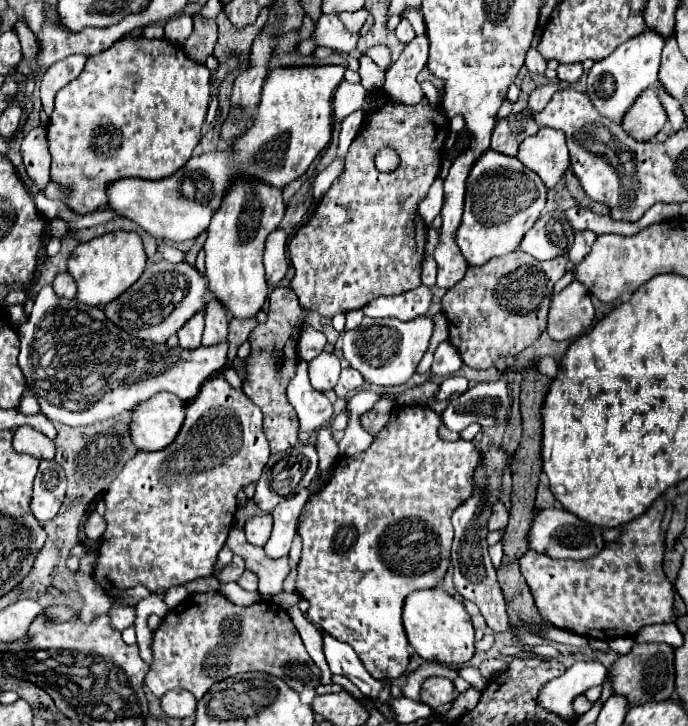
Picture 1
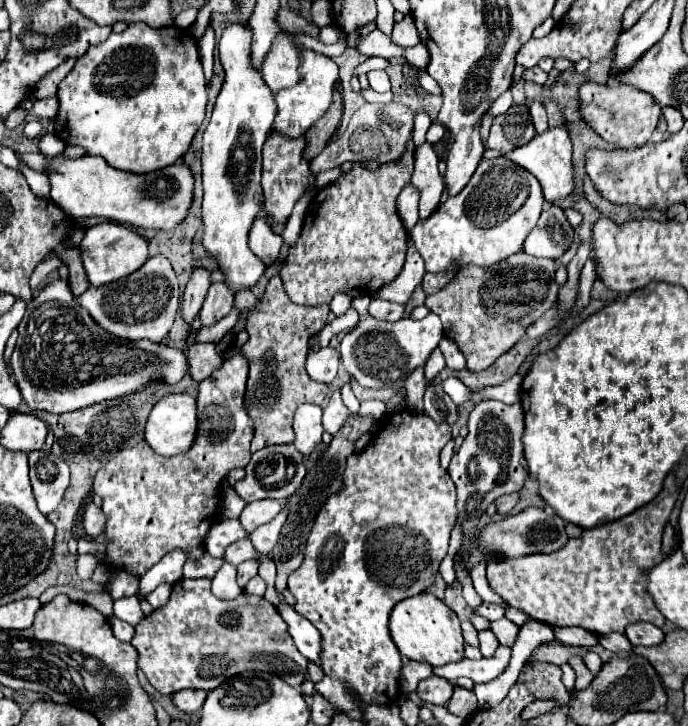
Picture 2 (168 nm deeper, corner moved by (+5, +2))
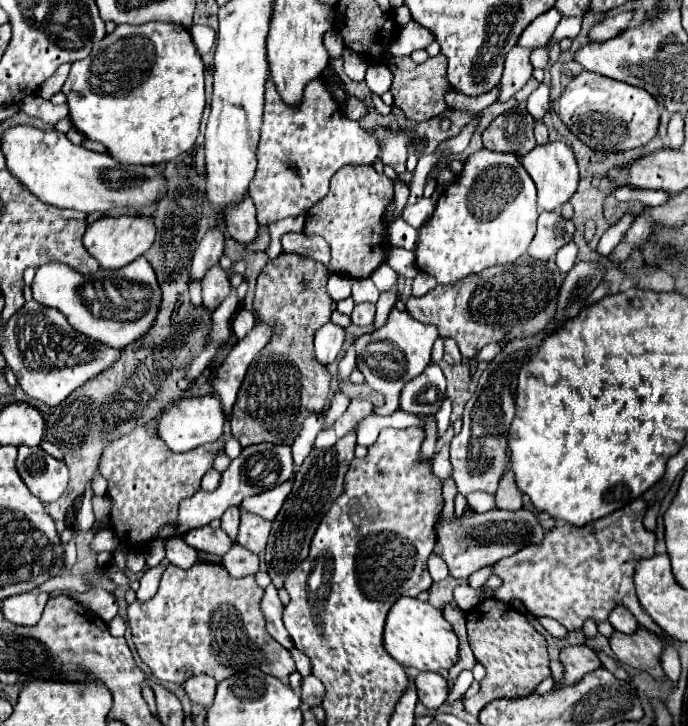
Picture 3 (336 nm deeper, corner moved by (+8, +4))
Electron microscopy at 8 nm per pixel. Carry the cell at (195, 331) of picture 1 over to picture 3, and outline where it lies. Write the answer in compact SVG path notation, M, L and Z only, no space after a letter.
M218 226L210 228L206 232L206 236L200 240L200 246L194 252L190 276L202 280L202 276L206 274L206 270L212 268L214 264L218 264L220 256L224 254L224 244L226 244L226 238L224 238L222 230Z

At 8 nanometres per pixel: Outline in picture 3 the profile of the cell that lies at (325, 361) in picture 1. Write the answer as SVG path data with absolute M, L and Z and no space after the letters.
M324 324L318 332L316 332L316 338L314 338L314 348L316 348L316 358L320 364L328 366L336 360L342 344L344 344L344 338L346 338L346 332L342 326L338 324Z

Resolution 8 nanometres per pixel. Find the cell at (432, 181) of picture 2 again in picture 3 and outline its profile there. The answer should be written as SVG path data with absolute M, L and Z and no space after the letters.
M422 198L418 200L416 204L412 206L406 206L404 208L404 220L414 226L414 228L420 228L422 224L426 224L434 212L434 200L432 198Z

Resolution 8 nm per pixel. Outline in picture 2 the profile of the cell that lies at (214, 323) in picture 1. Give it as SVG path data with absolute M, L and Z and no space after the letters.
M211 284L209 294L205 298L205 304L201 308L201 324L203 326L213 326L215 322L219 322L223 316L227 316L233 308L233 292L223 284Z

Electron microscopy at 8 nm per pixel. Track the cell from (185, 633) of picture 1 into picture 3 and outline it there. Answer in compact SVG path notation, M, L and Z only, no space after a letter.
M196 560L196 564L188 570L168 566L162 574L160 588L154 598L146 602L132 602L128 606L128 620L132 628L132 642L138 650L138 656L150 666L152 674L164 682L186 682L190 676L208 674L218 682L240 672L248 666L258 666L262 672L278 678L280 682L288 682L288 676L296 670L290 652L276 644L272 636L268 636L264 614L260 612L260 598L264 590L256 584L254 576L232 578L222 564L212 564L204 560Z

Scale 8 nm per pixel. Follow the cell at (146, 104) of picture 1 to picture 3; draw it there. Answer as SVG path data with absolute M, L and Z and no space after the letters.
M146 22L140 26L132 26L132 24L120 24L116 26L116 30L112 34L106 34L104 40L100 40L100 44L96 44L96 48L92 48L94 56L88 56L84 60L78 60L76 64L72 64L72 70L66 78L66 84L62 88L62 92L68 98L68 106L70 106L70 118L74 128L78 128L86 138L90 140L98 140L102 142L110 156L116 158L118 162L124 164L160 164L160 162L170 162L176 156L188 152L188 148L192 148L192 144L196 142L198 136L198 128L200 128L200 118L202 118L202 110L204 110L204 64L200 60L200 54L192 42L192 36L188 32L188 28L184 28L182 24L172 24L172 22Z

